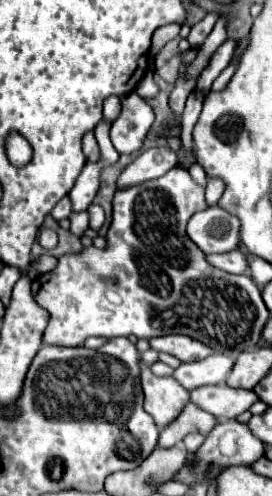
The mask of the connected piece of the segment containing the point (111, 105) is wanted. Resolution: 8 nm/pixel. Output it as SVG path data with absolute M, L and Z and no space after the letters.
M108 97L104 101L104 117L110 119L110 121L114 121L118 111L120 111L120 99L118 97Z

